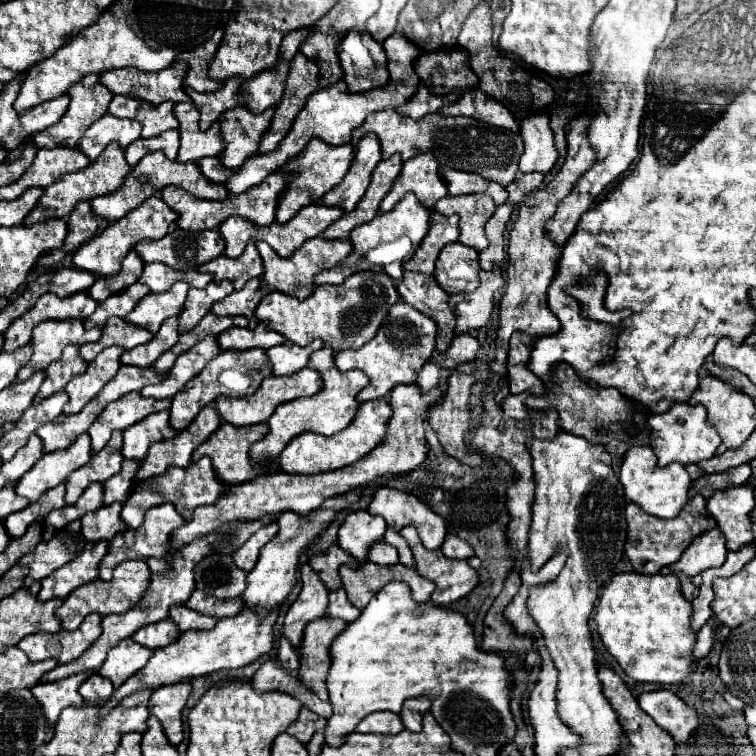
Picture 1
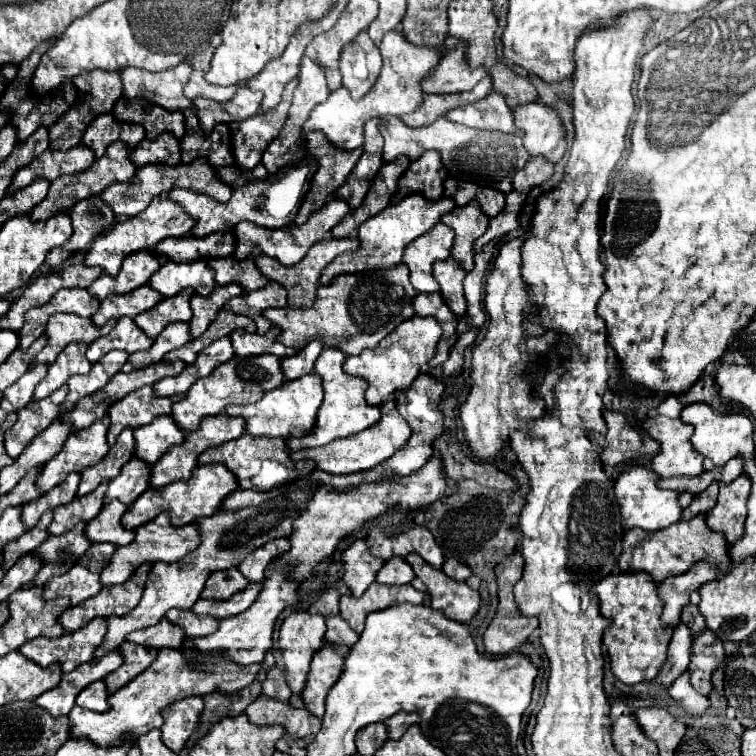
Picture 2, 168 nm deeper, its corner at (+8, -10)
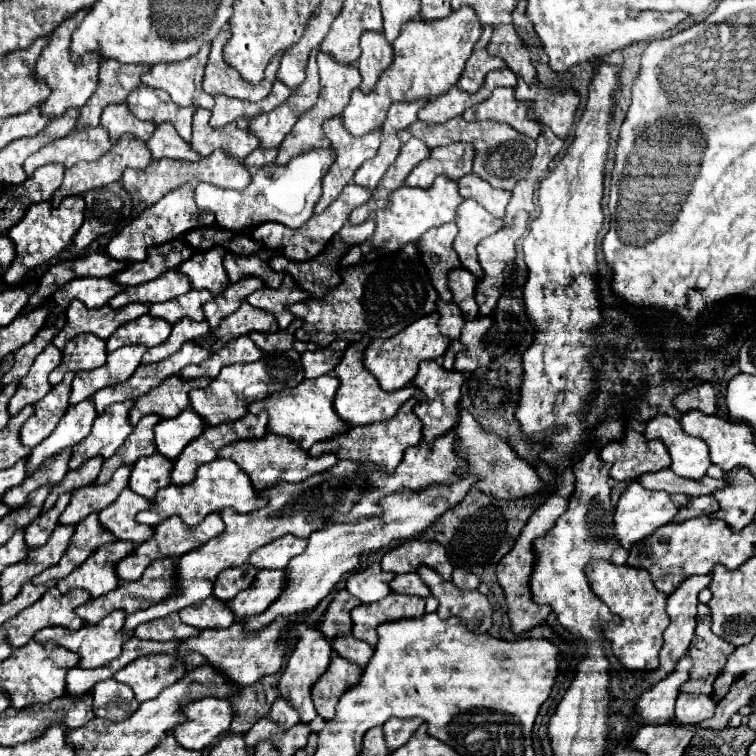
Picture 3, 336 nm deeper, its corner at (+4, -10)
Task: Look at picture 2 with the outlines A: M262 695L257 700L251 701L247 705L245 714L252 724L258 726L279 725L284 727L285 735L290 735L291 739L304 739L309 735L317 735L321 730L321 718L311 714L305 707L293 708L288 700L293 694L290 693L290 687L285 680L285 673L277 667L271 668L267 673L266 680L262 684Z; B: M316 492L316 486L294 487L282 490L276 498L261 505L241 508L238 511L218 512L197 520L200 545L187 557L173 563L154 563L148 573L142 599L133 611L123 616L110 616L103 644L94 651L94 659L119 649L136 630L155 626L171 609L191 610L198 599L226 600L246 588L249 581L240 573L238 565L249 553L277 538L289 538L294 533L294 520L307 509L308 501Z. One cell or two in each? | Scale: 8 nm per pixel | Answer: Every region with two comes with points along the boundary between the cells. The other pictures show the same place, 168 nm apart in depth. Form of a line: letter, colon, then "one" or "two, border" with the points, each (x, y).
A: two, border (261, 696), (280, 699), (287, 703)
B: two, border (236, 567), (232, 566), (214, 571), (207, 578), (202, 588), (201, 598)

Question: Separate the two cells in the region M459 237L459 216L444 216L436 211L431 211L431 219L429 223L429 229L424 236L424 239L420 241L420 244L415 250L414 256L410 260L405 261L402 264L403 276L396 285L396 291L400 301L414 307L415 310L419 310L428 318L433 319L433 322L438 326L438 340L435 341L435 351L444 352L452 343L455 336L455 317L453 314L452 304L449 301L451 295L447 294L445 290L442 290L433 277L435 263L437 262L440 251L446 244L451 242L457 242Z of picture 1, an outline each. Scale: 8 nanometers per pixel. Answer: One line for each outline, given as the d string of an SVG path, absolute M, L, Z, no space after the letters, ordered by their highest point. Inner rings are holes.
M432 210L428 232L414 256L402 264L403 271L433 275L440 251L446 244L457 242L458 237L459 216L444 216Z
M403 271L403 276L398 285L396 285L396 291L398 291L400 301L414 307L415 310L419 310L428 318L433 319L433 322L438 326L438 332L440 332L438 340L435 341L435 351L446 351L455 336L455 317L452 304L449 301L451 295L440 288L433 275L414 273L412 271Z

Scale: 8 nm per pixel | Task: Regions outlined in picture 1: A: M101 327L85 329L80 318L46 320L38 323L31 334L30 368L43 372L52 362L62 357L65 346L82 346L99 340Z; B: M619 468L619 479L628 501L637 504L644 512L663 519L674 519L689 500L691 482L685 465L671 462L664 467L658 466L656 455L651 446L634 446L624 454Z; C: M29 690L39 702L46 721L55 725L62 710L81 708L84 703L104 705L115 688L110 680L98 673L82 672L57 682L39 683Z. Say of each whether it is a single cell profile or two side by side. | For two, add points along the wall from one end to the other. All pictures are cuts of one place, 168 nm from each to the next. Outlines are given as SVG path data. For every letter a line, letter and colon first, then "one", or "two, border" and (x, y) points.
A: one
B: one
C: two, border (91, 675), (77, 690), (84, 702)

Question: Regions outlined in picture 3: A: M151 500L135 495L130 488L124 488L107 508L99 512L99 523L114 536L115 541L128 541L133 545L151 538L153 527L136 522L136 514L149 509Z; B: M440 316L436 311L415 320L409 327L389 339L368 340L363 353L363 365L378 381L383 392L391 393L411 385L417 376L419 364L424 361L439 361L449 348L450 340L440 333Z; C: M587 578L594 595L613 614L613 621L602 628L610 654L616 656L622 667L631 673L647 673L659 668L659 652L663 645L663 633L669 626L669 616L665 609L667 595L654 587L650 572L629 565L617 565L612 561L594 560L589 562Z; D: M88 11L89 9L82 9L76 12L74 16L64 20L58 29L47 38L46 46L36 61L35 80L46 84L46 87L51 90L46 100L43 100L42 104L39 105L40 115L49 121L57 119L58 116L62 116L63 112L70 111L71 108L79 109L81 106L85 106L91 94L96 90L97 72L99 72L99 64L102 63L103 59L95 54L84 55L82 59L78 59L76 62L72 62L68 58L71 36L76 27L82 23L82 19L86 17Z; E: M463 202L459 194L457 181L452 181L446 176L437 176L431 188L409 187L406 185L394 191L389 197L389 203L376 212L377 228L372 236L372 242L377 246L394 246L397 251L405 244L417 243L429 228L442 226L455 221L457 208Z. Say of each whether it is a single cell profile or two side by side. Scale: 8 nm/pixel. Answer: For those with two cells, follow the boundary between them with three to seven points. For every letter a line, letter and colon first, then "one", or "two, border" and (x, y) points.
A: one
B: one
C: one
D: one
E: one

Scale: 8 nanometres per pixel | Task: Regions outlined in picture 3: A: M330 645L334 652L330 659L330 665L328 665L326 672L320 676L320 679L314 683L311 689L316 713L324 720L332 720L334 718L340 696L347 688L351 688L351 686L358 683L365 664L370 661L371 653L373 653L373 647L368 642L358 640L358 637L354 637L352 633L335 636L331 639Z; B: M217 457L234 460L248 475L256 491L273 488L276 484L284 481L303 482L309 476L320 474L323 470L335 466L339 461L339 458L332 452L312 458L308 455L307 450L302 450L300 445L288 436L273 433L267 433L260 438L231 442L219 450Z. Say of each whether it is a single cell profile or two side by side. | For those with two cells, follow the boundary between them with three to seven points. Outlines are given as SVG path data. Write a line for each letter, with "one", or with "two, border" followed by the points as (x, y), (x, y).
A: two, border (334, 654), (342, 655), (363, 668)
B: one

